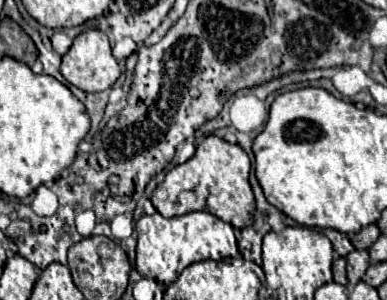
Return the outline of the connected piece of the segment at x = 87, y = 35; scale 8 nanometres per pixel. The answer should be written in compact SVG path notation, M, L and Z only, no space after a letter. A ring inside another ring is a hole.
M86 30L82 34L78 34L70 46L70 50L62 56L62 64L60 64L60 74L74 84L76 88L84 90L84 92L102 92L108 90L120 76L120 66L116 62L116 58L110 52L110 42L108 36L100 30Z

